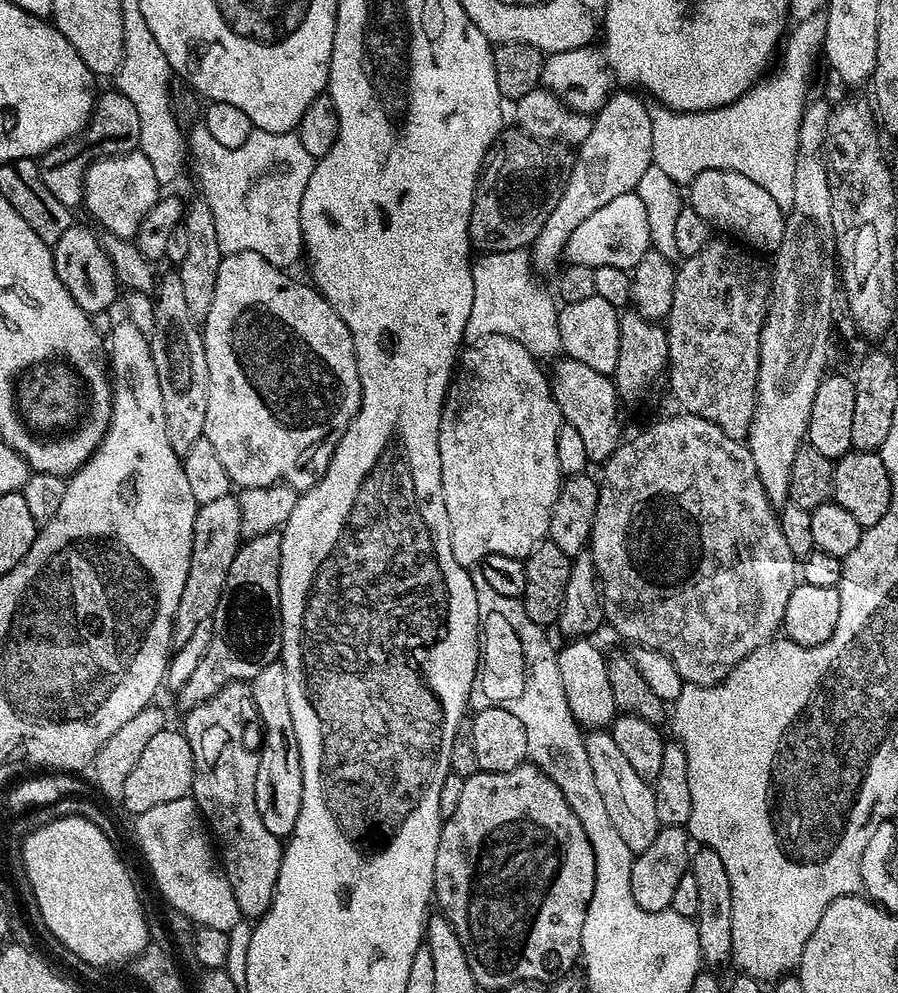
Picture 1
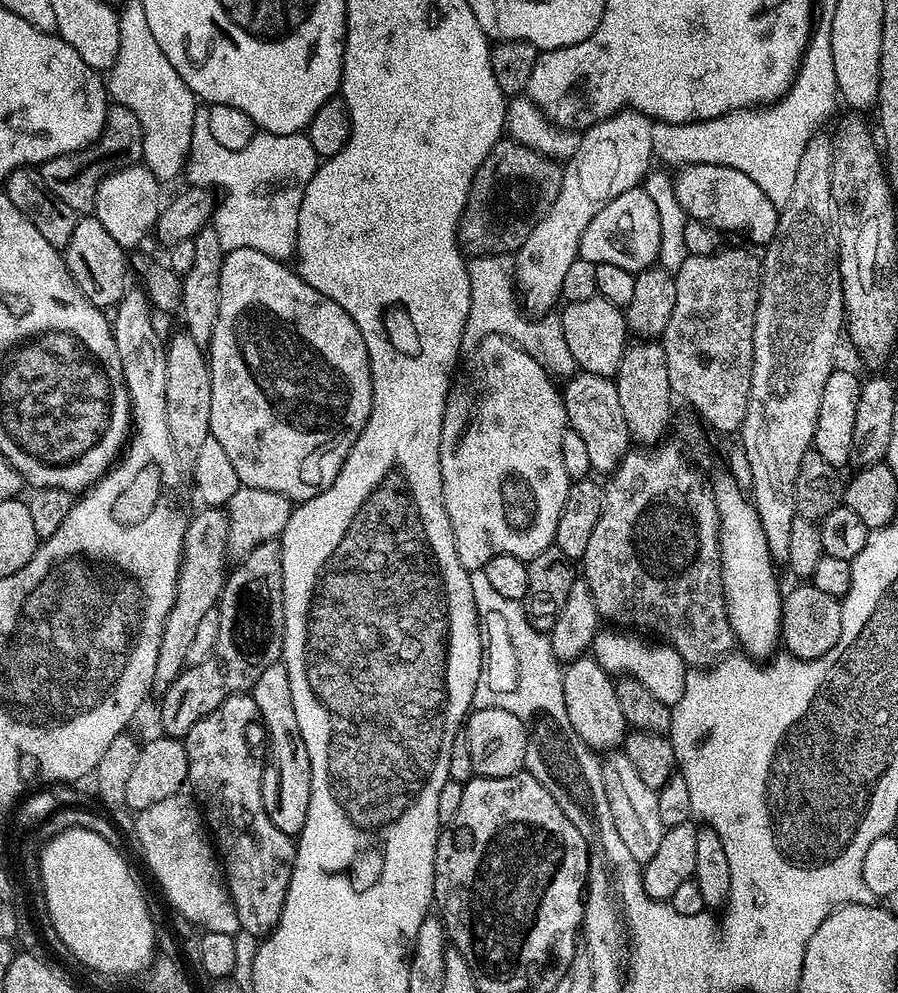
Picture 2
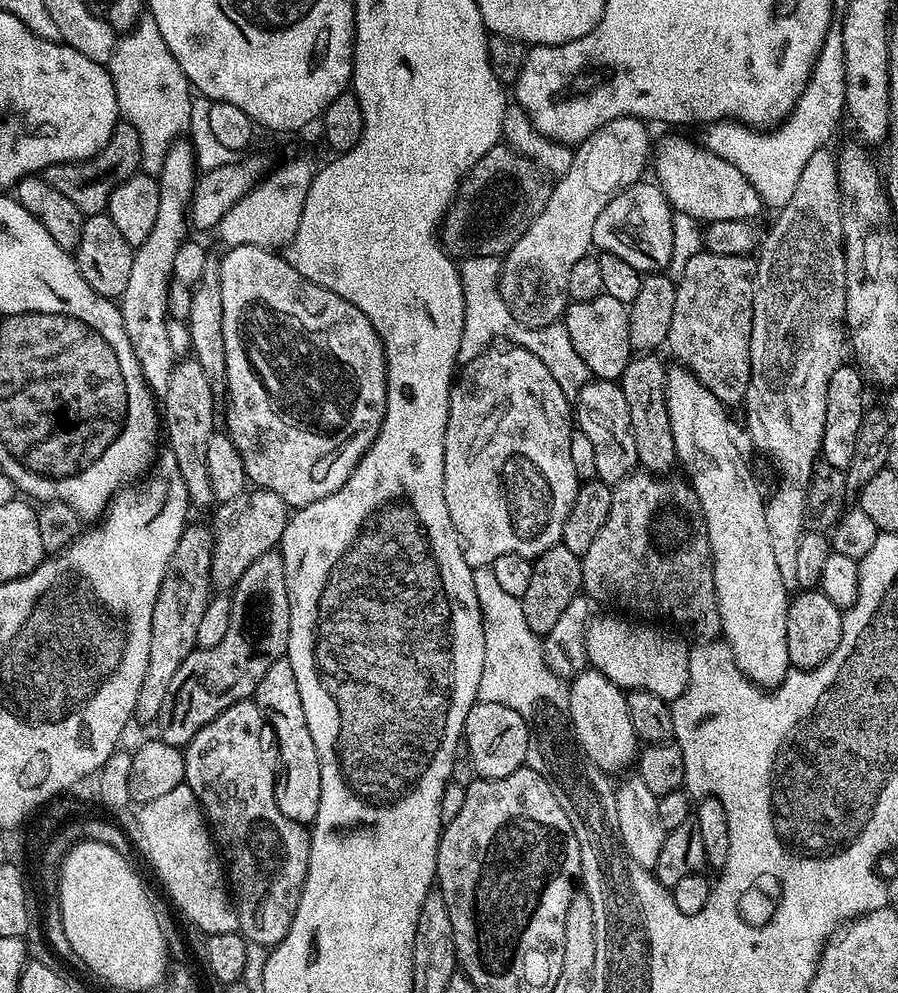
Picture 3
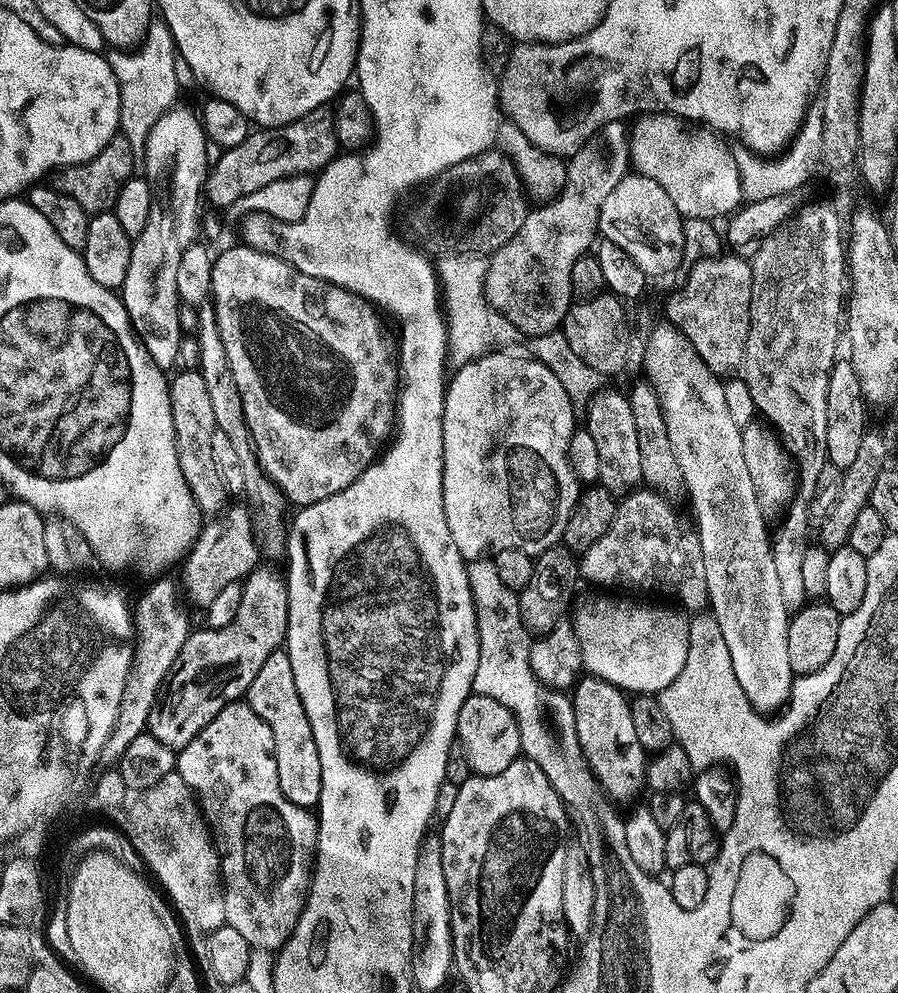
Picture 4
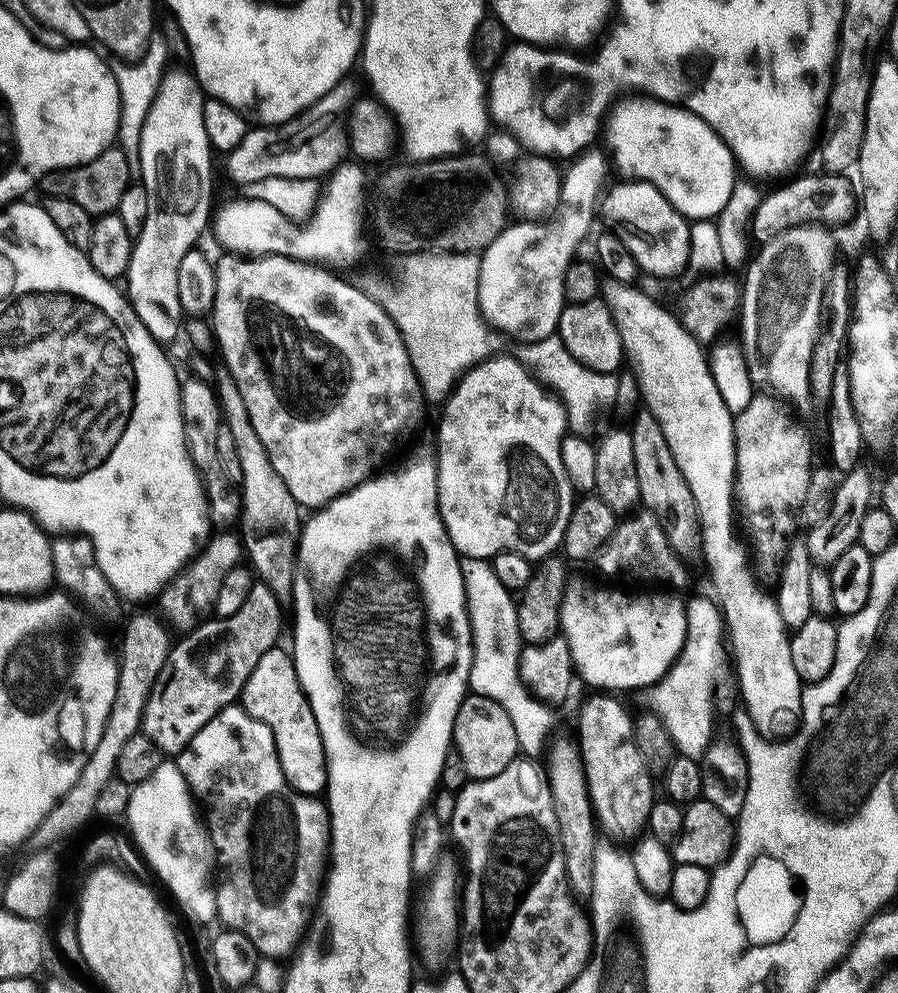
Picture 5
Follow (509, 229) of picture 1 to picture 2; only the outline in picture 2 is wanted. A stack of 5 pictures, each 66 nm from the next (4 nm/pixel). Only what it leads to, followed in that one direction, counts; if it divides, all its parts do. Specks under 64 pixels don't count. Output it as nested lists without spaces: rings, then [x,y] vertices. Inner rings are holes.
[[[501,138],[492,147],[490,163],[478,176],[479,183],[484,183],[485,198],[492,203],[488,208],[488,228],[484,228],[483,222],[480,221],[479,187],[473,186],[468,192],[468,207],[460,221],[460,231],[458,233],[463,251],[472,258],[478,256],[506,256],[515,253],[516,249],[522,246],[522,242],[526,242],[530,230],[534,230],[534,226],[538,226],[538,222],[548,213],[550,206],[554,206],[554,198],[558,198],[558,190],[562,190],[563,177],[564,169],[561,161],[552,160],[548,156],[538,154],[511,138]]]

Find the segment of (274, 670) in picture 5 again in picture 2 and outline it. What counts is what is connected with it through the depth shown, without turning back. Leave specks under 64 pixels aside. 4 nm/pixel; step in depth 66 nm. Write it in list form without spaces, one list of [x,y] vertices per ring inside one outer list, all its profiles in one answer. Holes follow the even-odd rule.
[[[277,662],[270,666],[266,666],[266,670],[262,670],[258,682],[252,685],[250,694],[254,698],[256,711],[266,733],[266,763],[264,766],[264,777],[261,782],[262,802],[265,803],[266,813],[270,816],[270,821],[274,822],[274,825],[278,826],[283,834],[296,838],[299,837],[302,826],[306,822],[306,810],[310,806],[310,754],[306,754],[306,742],[302,742],[302,730],[298,730],[298,718],[294,715],[294,698],[290,698],[290,674],[286,670],[286,666],[283,662]]]

